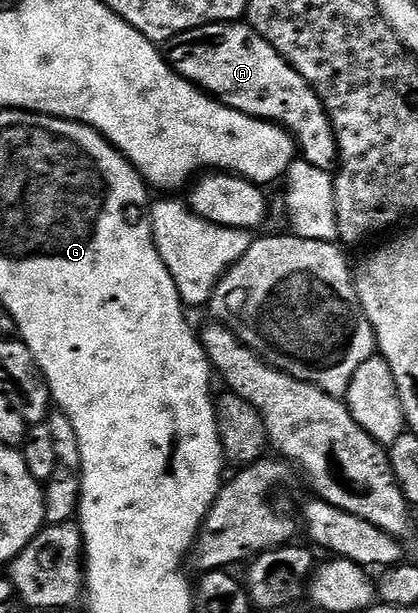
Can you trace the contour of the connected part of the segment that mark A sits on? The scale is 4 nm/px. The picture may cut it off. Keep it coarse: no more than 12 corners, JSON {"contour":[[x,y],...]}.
{"contour":[[251,24],[167,41],[179,76],[337,167],[316,91]]}

